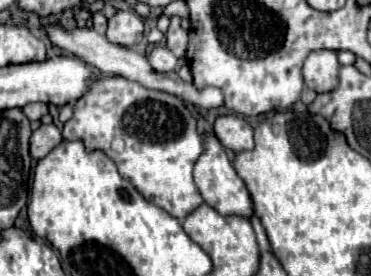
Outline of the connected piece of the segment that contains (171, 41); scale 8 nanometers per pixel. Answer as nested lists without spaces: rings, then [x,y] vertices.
[[[172,16],[170,28],[166,32],[166,48],[170,48],[175,56],[184,57],[188,48],[188,32],[180,28],[180,18]]]

